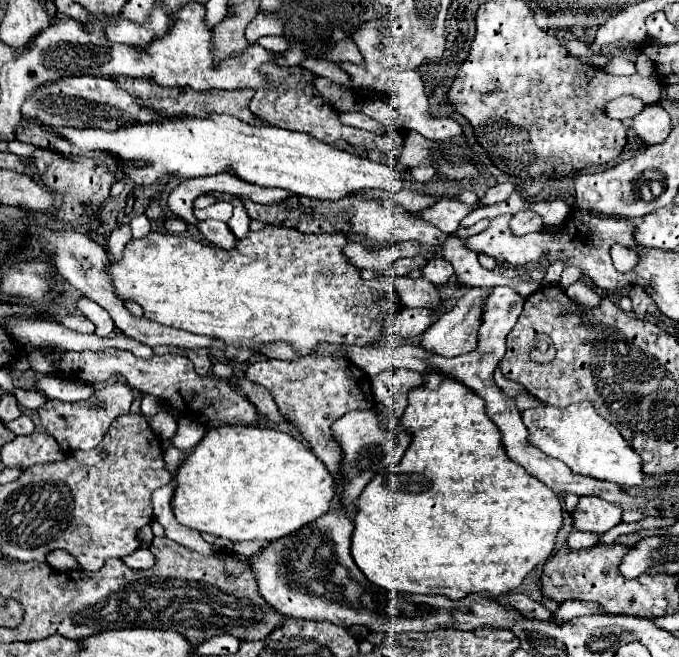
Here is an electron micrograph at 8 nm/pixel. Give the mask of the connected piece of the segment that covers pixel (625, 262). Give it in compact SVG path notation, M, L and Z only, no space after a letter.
M615 244L615 248L611 248L611 258L613 258L613 264L619 272L627 272L637 264L635 250L627 250L627 248L617 246L617 244Z

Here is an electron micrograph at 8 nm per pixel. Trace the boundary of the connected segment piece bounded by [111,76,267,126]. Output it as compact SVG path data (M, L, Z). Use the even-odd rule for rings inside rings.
M113 76L111 78L119 88L123 88L125 92L129 92L135 100L139 100L141 106L145 108L155 108L157 112L191 112L191 116L205 116L207 112L215 112L215 114L227 114L227 116L235 116L243 122L249 124L259 124L259 126L267 126L263 124L259 118L251 116L249 112L249 100L251 100L251 88L239 88L239 90L193 90L193 88L163 88L159 86L155 80L149 78L127 78L127 76Z

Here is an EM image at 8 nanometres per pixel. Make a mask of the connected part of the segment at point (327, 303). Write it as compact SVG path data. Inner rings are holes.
M263 228L249 232L237 240L235 248L223 250L219 246L205 244L201 254L185 254L185 238L175 234L155 234L161 238L131 240L119 262L113 262L109 272L115 292L121 300L133 300L143 306L145 316L165 326L183 328L193 334L211 336L223 340L229 348L229 358L245 362L263 346L273 342L287 342L297 354L313 354L319 344L339 346L373 346L391 344L391 334L385 330L387 322L401 306L399 292L393 280L385 274L377 274L373 280L361 280L359 270L347 262L343 248L347 238L343 234L331 236L303 236L289 228Z

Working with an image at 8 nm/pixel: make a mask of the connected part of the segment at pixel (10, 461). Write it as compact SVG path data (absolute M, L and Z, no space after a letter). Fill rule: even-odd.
M33 432L31 436L17 436L1 448L1 462L7 468L27 470L35 464L49 464L63 460L65 454L49 434Z

